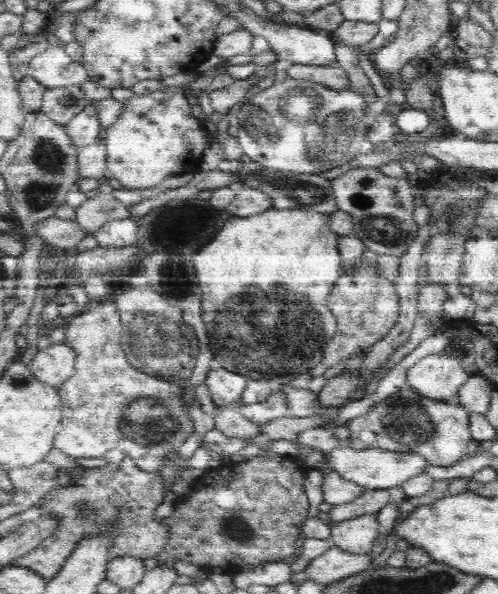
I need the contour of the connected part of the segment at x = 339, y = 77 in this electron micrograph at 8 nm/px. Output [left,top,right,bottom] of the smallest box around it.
[286,64,350,91]

